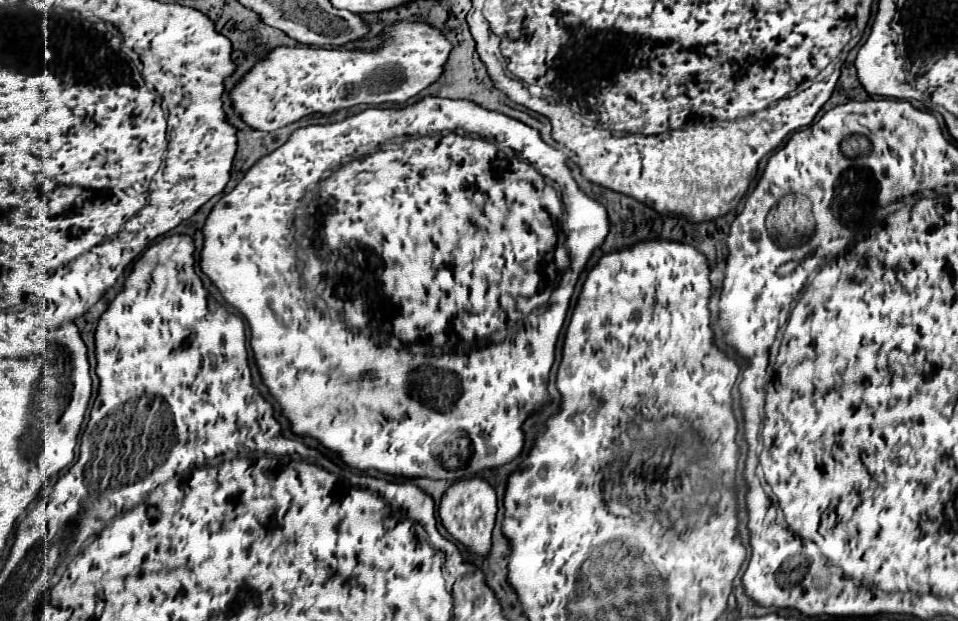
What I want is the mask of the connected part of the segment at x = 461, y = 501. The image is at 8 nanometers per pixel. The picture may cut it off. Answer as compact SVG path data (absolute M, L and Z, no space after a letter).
M469 476L455 480L441 498L439 506L439 516L443 528L457 540L461 542L471 554L477 556L487 556L491 550L491 530L495 524L495 514L497 514L497 496L495 490L479 476Z

